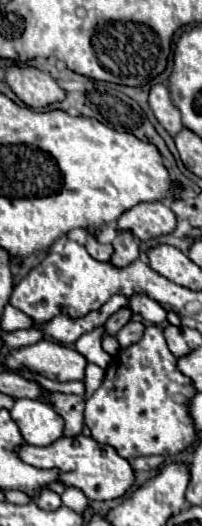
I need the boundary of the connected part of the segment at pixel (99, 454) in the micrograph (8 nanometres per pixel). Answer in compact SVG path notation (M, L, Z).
M74 435L74 437L62 437L56 443L48 447L34 447L24 445L20 449L20 457L40 469L60 469L60 481L66 487L78 487L86 493L88 499L94 501L112 501L122 497L132 485L134 485L134 469L128 463L128 459L120 457L118 451L110 445L102 445L86 435Z

